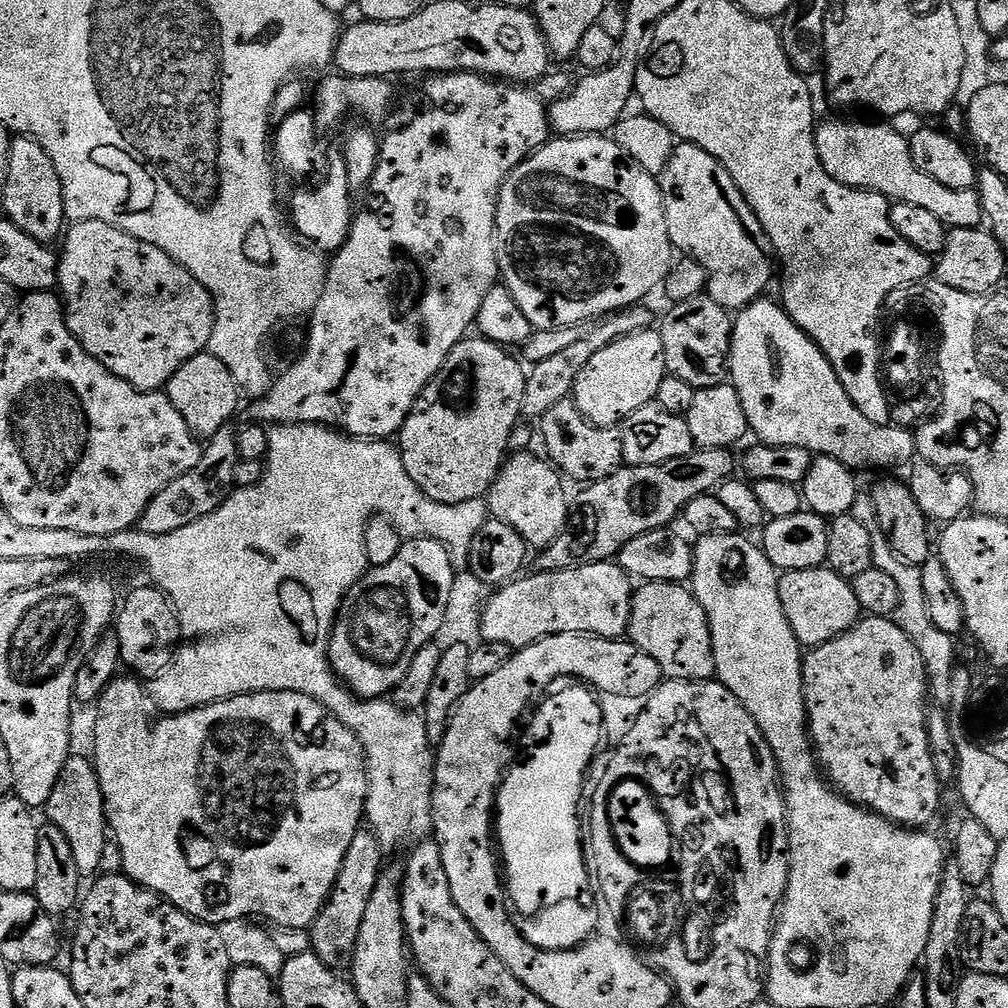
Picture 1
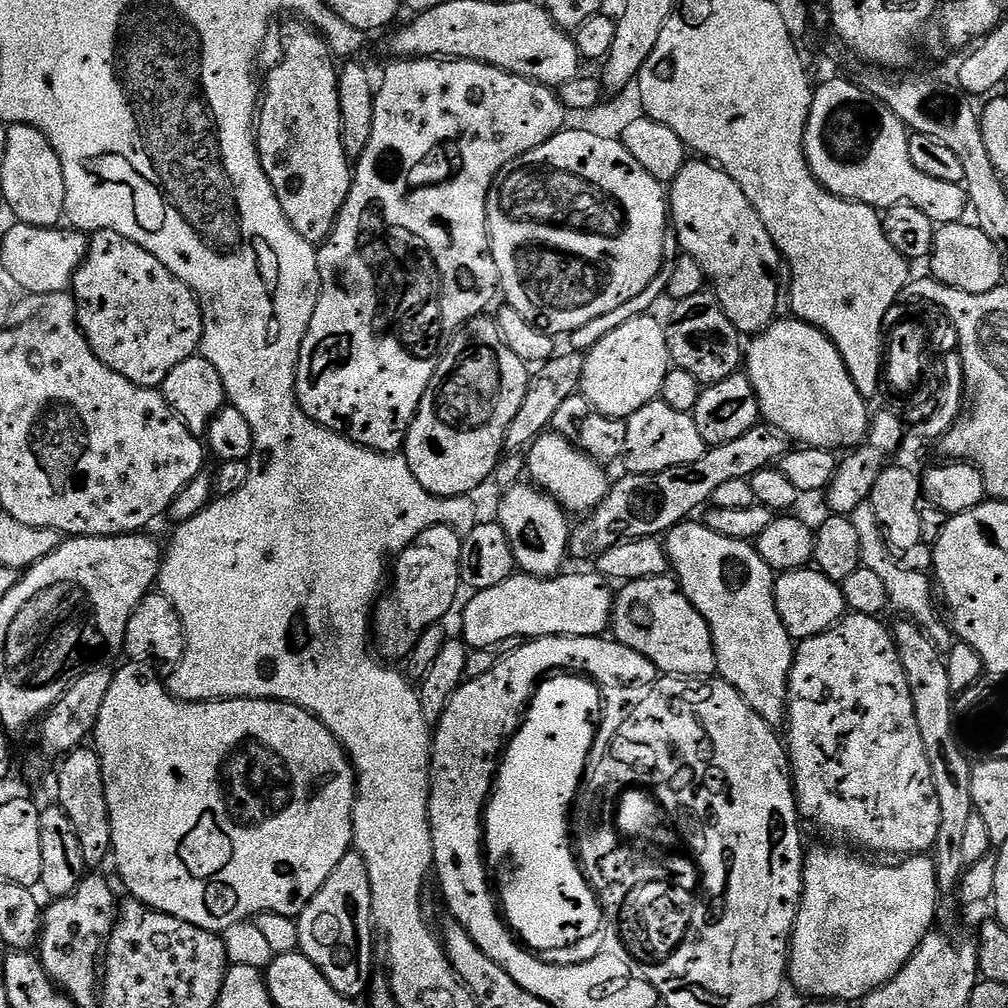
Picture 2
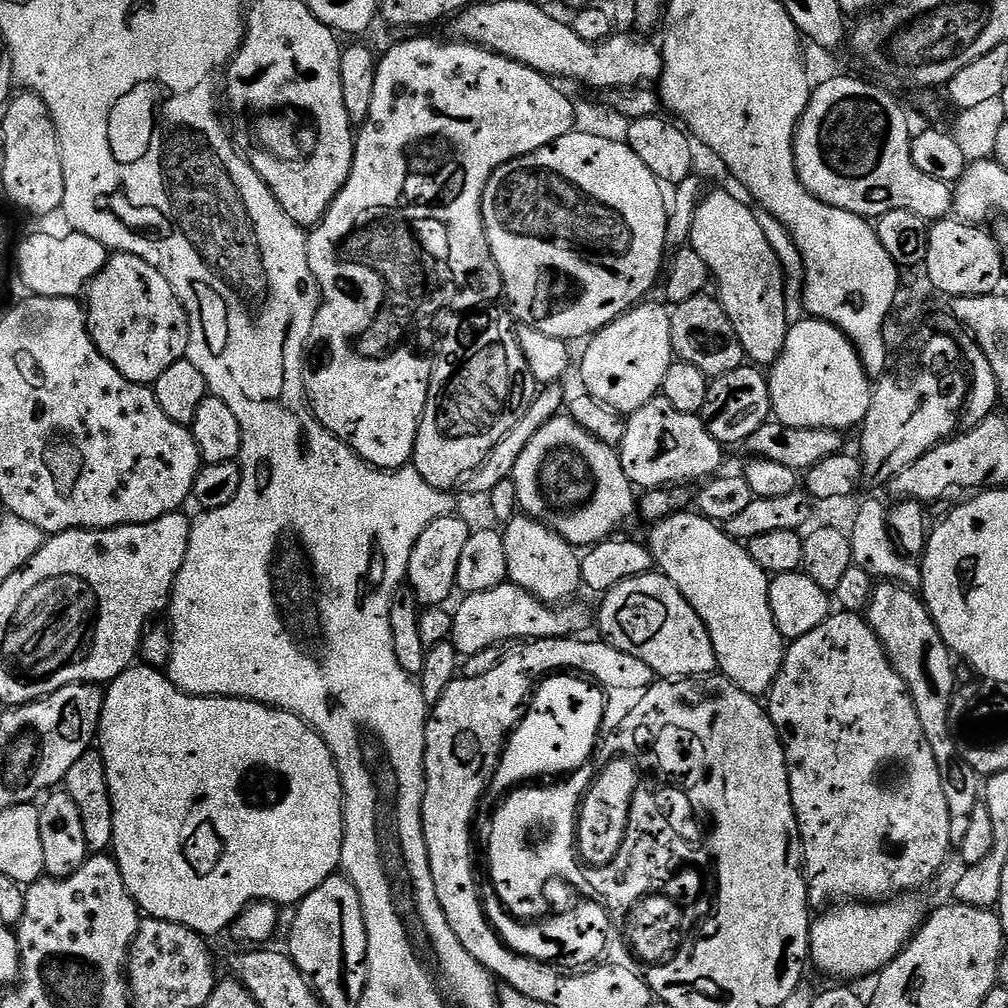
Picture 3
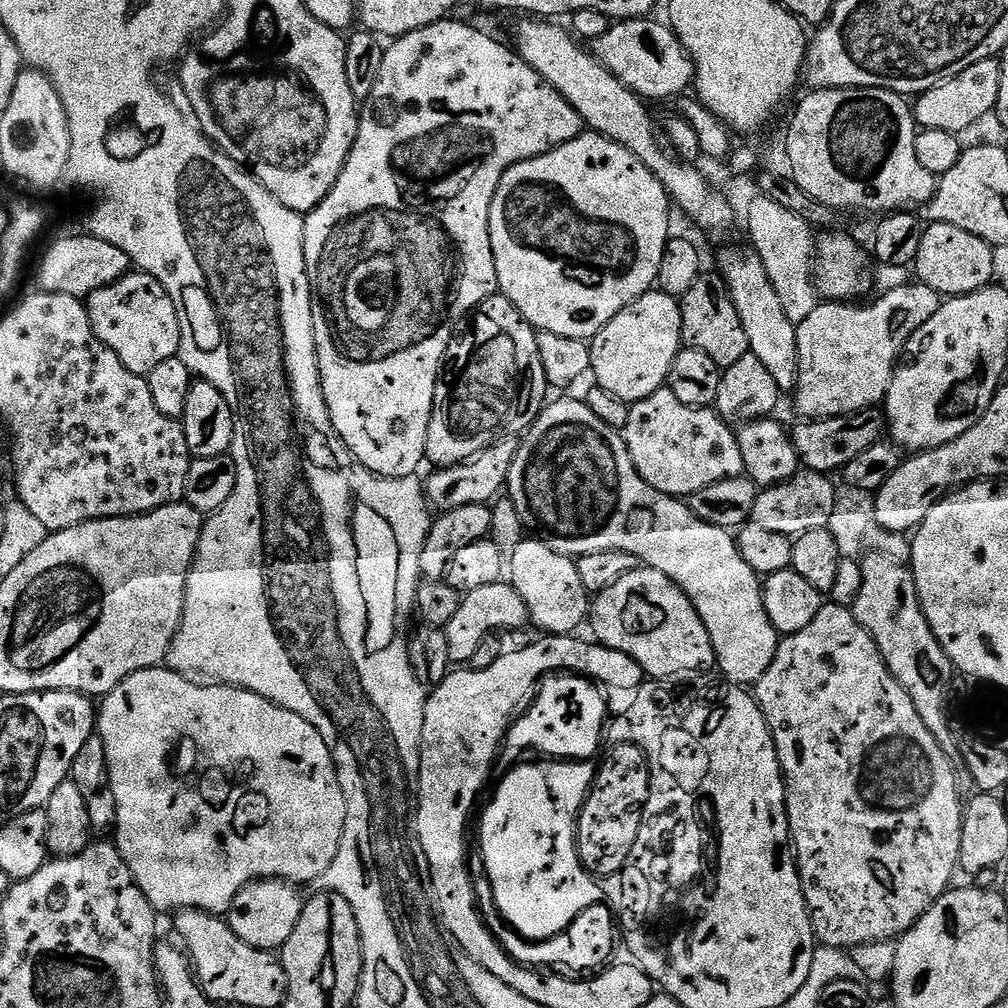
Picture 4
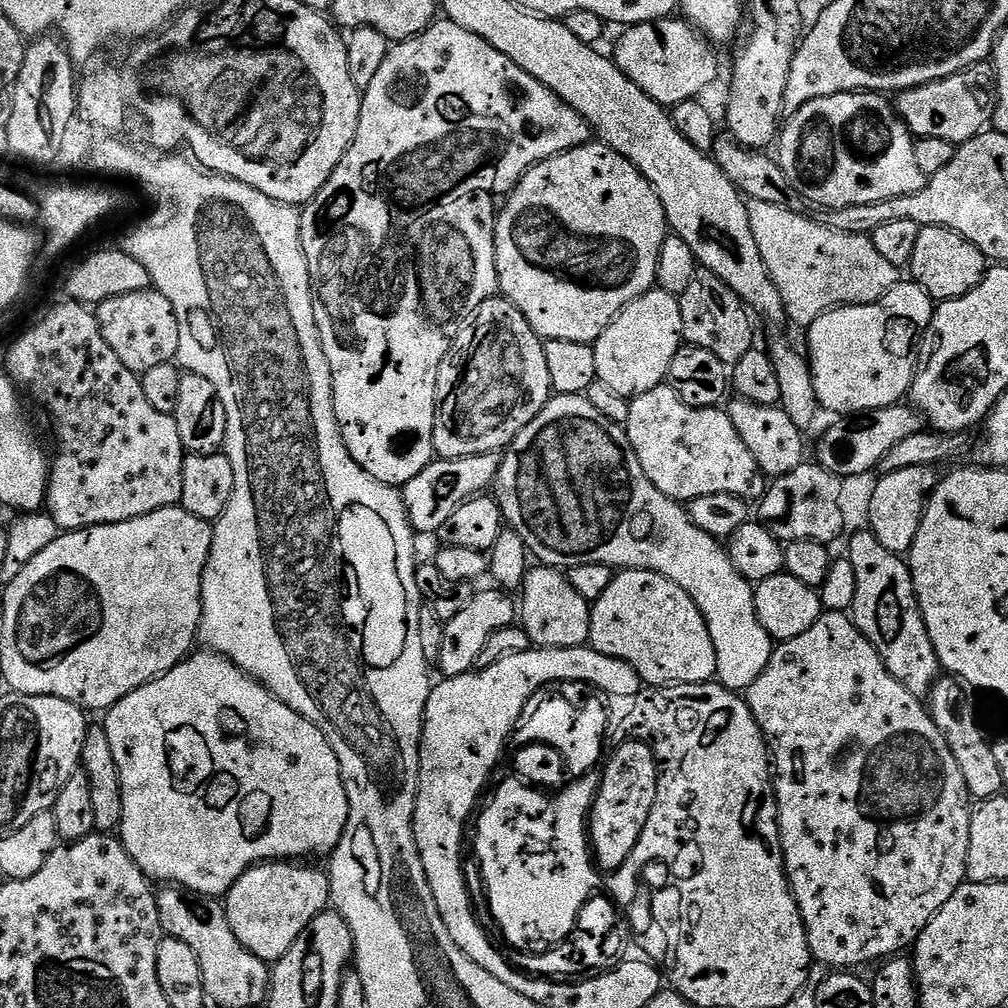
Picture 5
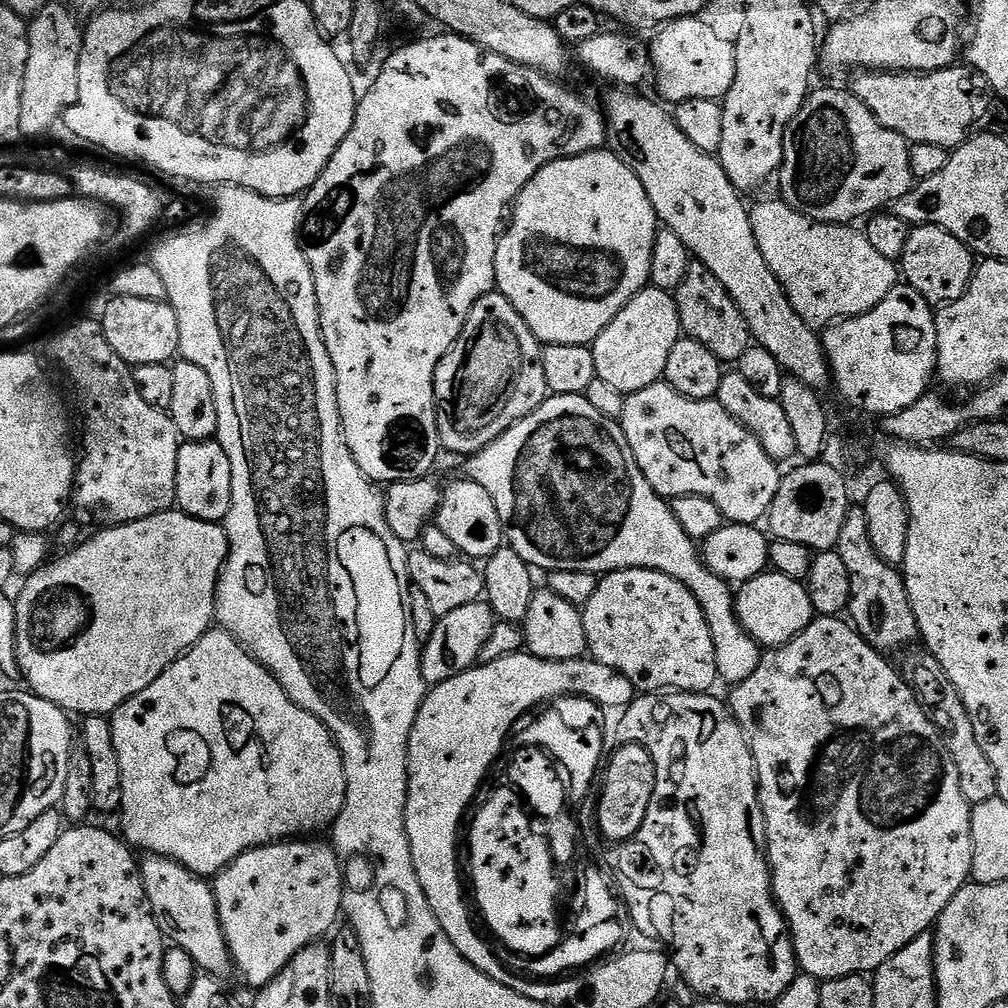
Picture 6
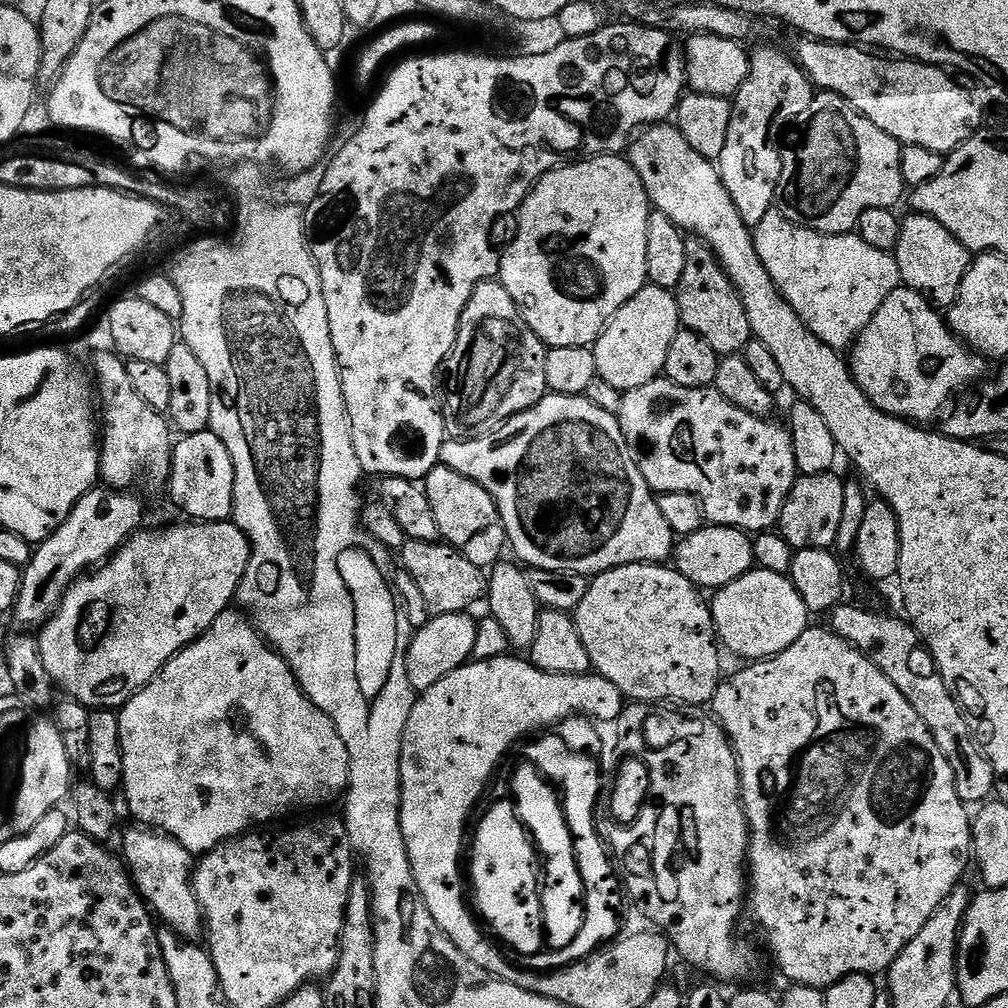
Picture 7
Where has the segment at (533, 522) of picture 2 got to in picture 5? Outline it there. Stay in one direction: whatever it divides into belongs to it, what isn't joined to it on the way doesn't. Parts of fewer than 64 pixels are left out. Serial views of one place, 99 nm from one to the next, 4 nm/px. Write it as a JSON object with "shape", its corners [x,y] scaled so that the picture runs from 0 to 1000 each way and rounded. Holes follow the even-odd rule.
{"shape":[[[528,562],[520,571],[518,588],[520,600],[514,603],[520,628],[533,643],[578,643],[584,638],[587,605],[585,596],[577,593],[569,581],[565,581],[563,570],[555,563]]]}

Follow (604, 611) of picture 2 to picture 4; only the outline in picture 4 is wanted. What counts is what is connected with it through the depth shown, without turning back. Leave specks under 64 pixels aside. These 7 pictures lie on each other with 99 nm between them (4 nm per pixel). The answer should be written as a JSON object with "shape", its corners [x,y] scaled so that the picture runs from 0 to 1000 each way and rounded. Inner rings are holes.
{"shape":[[[497,577],[478,581],[478,585],[463,588],[454,601],[454,609],[446,613],[442,624],[442,637],[446,641],[446,653],[449,660],[463,660],[470,653],[470,645],[478,641],[478,637],[491,628],[501,625],[520,625],[525,622],[526,612],[522,597],[514,589],[507,578]]]}

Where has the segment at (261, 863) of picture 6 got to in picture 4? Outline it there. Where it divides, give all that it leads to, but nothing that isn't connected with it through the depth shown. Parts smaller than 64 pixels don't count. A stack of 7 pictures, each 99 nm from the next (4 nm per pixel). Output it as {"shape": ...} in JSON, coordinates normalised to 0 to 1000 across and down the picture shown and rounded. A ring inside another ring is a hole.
{"shape":[[[254,873],[245,877],[224,906],[226,918],[240,935],[273,945],[281,940],[288,927],[292,927],[292,919],[296,919],[296,911],[300,911],[304,889],[298,885],[301,884],[295,878],[284,873]]]}

